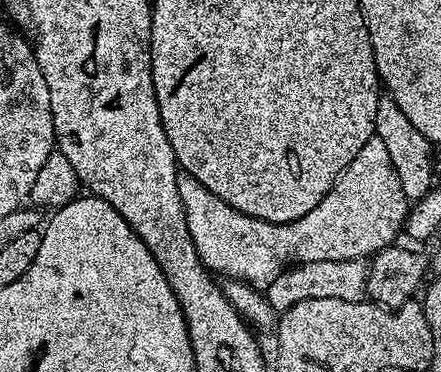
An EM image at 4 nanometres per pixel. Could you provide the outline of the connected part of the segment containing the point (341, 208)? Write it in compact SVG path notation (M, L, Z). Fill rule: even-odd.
M377 137L365 140L365 148L353 156L349 168L341 172L321 204L313 212L305 212L301 220L266 222L245 216L245 212L237 212L237 208L213 196L209 188L185 173L179 175L177 192L181 192L181 204L185 204L189 234L207 269L216 275L224 274L222 277L227 280L248 282L262 291L296 263L370 259L404 233L409 209L392 157L384 141Z

